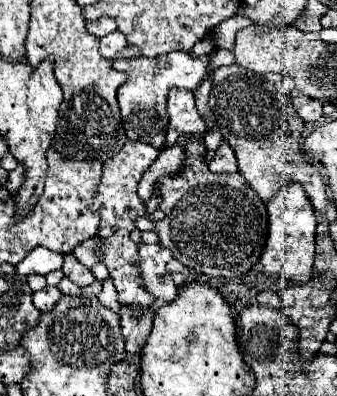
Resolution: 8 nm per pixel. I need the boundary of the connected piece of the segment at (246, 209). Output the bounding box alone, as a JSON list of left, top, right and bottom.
[155,137,269,279]

